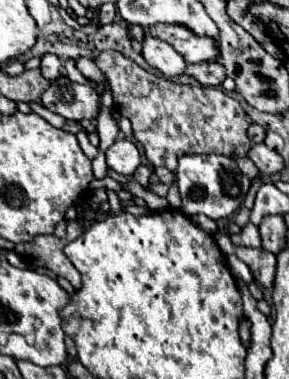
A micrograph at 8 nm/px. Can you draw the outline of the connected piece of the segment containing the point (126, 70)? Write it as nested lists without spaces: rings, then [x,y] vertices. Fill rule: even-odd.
[[[102,51],[94,59],[104,73],[114,97],[114,109],[130,119],[136,141],[142,143],[148,161],[154,167],[166,167],[172,173],[182,155],[218,153],[232,159],[246,157],[252,143],[246,135],[250,121],[236,99],[216,87],[180,85],[166,77],[154,75],[126,59],[118,51]]]

